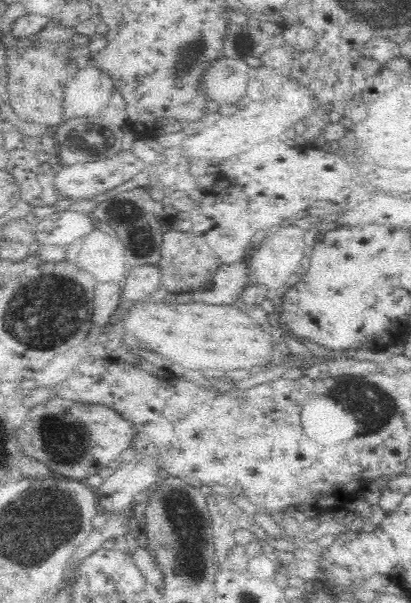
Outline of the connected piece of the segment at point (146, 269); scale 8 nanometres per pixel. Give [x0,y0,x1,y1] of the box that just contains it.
[122,265,161,302]

